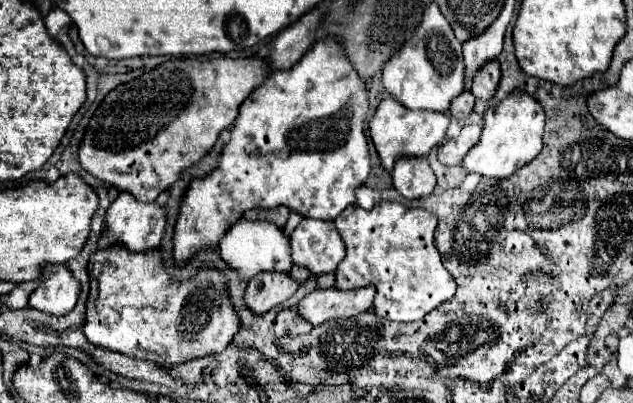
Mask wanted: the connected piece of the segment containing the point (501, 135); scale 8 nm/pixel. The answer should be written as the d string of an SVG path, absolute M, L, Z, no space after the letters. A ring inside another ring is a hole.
M512 90L496 108L484 112L484 130L478 144L464 158L462 166L468 172L482 174L490 180L512 176L542 150L542 106L524 90Z

